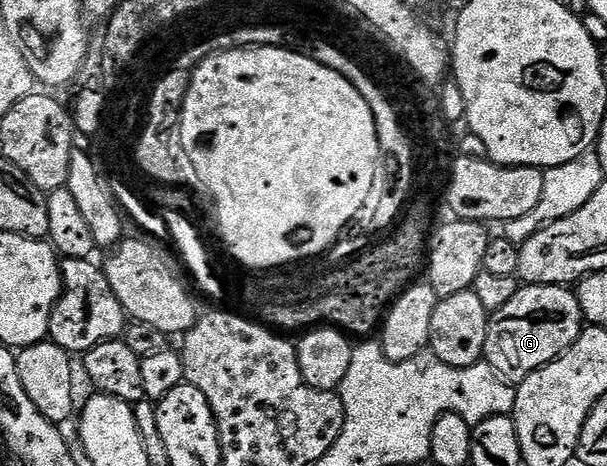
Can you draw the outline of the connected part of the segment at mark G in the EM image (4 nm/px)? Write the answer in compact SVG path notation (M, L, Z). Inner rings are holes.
M524 284L497 311L487 327L486 364L492 365L500 377L518 383L529 374L562 357L585 328L579 298L570 288L561 285Z

